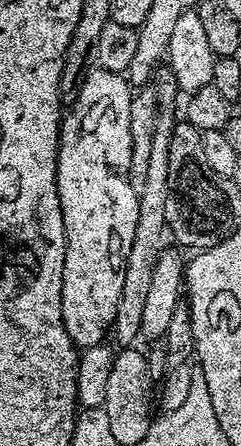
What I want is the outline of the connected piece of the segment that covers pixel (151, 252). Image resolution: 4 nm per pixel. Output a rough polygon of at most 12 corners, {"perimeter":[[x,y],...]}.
{"perimeter":[[168,69],[155,70],[158,98],[138,216],[112,324],[118,345],[142,329],[144,300],[168,228],[168,145],[180,95]]}

